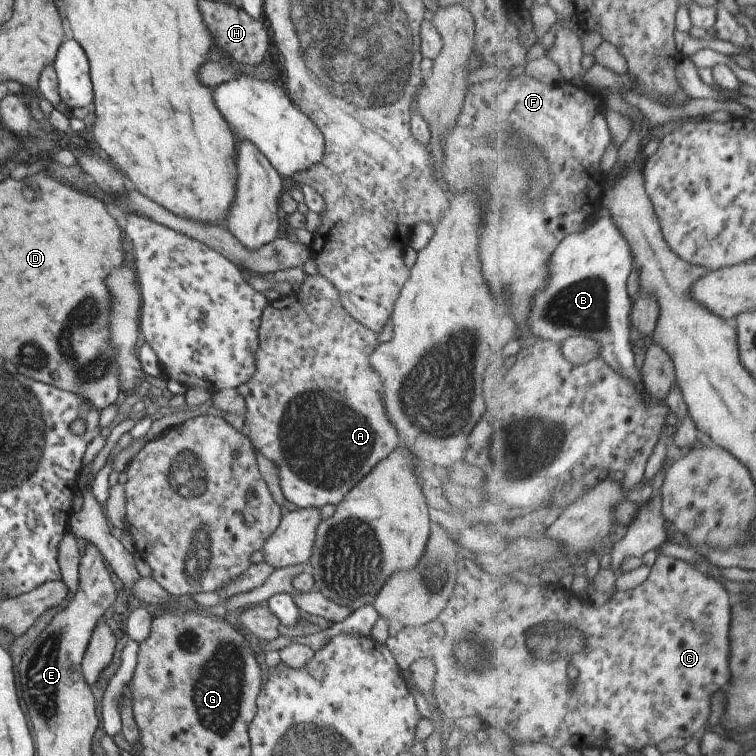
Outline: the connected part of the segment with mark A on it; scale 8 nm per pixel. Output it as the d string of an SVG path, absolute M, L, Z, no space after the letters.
M321 273L306 275L301 281L299 289L280 296L273 301L268 301L263 307L258 326L258 347L254 357L255 370L252 377L243 385L239 385L236 391L241 395L245 403L244 431L253 444L267 460L271 460L277 466L278 485L285 500L295 504L298 509L307 507L321 508L324 504L336 505L349 492L352 486L357 484L382 458L385 458L391 450L401 444L397 438L396 428L388 421L388 414L382 399L382 380L374 372L369 362L370 354L375 350L377 333L363 326L354 318L351 318L341 306L338 290Z

